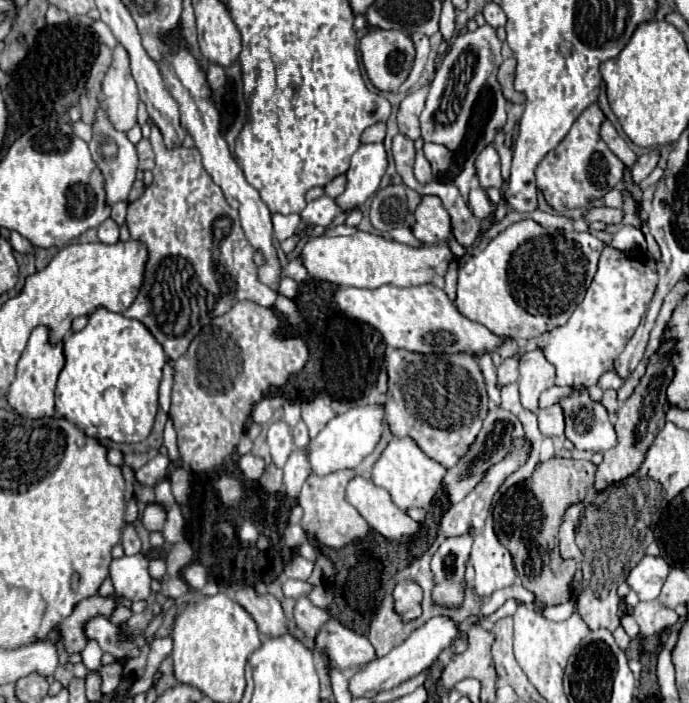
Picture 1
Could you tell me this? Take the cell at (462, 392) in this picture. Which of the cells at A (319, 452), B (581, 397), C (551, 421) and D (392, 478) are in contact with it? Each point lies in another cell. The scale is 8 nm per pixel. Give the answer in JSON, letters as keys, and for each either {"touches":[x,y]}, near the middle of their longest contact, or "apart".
{"A":{"touches":[384,411]},"B":"apart","C":"apart","D":{"touches":[423,451]}}

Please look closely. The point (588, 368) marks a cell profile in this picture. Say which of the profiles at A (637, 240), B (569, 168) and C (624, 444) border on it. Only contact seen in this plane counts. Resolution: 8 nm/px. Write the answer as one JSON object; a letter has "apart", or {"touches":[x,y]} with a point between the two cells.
{"A":{"touches":[624,250]},"B":"apart","C":"apart"}

